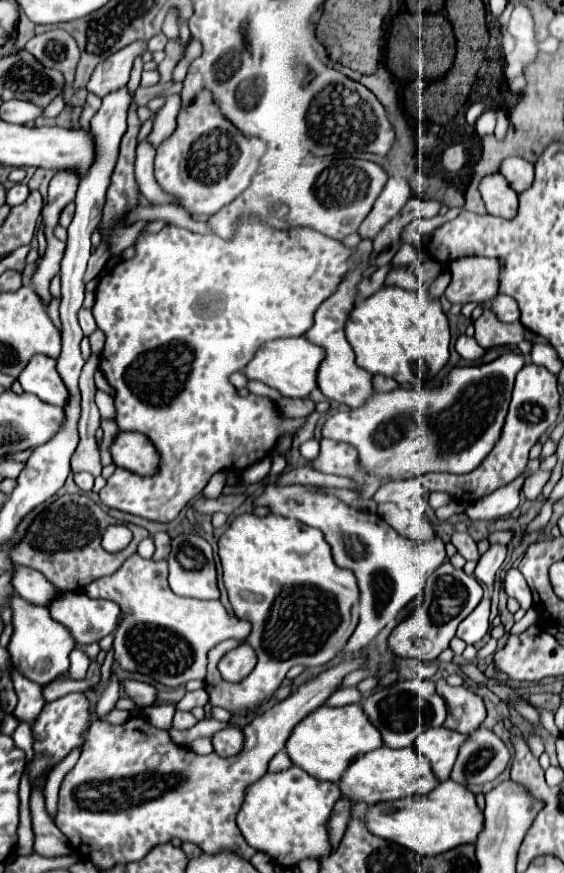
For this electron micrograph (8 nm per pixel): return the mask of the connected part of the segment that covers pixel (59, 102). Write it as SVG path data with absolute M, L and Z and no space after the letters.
M67 84L63 86L63 92L61 92L61 94L59 94L59 96L57 96L57 98L55 98L55 100L53 100L49 106L47 106L47 110L45 110L45 116L47 116L47 118L53 118L53 116L57 116L57 114L59 114L59 112L65 108L65 102L63 102L65 88L67 88Z

